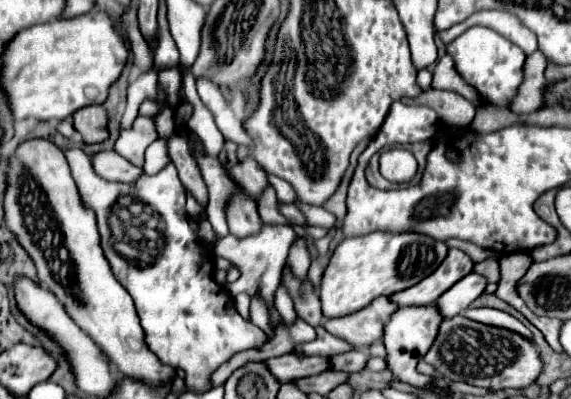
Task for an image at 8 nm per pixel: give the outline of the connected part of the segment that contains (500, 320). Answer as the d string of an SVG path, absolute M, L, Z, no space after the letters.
M471 306L471 308L465 310L465 316L471 318L471 320L477 320L477 322L483 322L483 324L515 330L515 332L521 332L525 338L531 338L531 332L517 318L513 318L511 314L507 314L503 310L497 310L497 308L473 308Z

